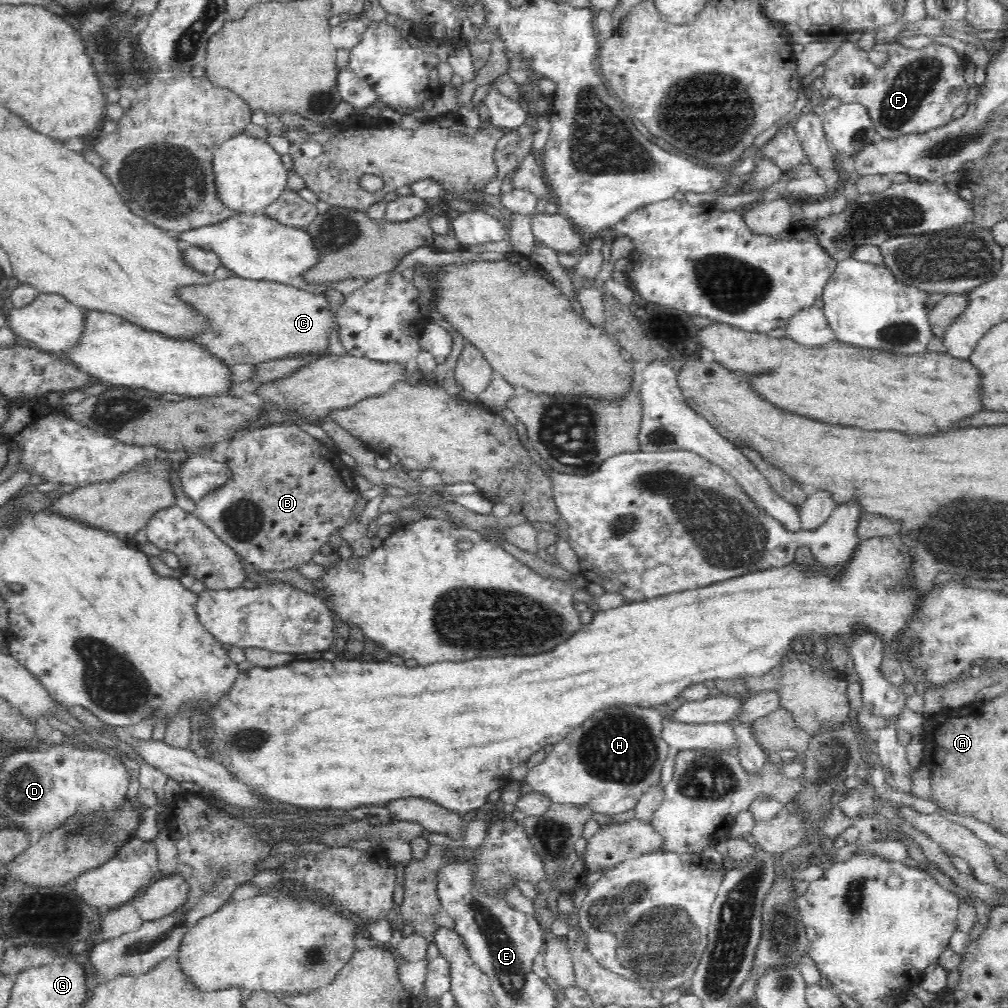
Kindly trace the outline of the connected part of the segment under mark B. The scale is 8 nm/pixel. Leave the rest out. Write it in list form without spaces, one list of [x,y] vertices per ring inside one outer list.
[[[278,424],[270,425],[250,432],[244,432],[234,436],[232,440],[227,443],[225,448],[226,458],[228,458],[228,465],[233,469],[233,477],[229,478],[224,485],[218,487],[216,490],[210,491],[206,496],[202,496],[195,503],[194,515],[202,522],[206,523],[224,543],[230,548],[233,548],[243,562],[251,564],[253,568],[258,568],[260,571],[284,571],[298,569],[305,563],[312,561],[314,554],[320,551],[322,545],[326,545],[331,540],[331,536],[335,531],[345,527],[347,524],[361,525],[357,515],[353,513],[356,500],[358,500],[358,493],[356,483],[354,483],[355,473],[352,468],[346,465],[340,459],[340,452],[332,447],[329,447],[321,439],[314,438],[313,435],[308,434],[296,424]]]

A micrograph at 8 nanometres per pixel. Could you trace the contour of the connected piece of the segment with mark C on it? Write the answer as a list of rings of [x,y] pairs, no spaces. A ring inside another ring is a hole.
[[[232,277],[215,280],[208,285],[192,285],[181,289],[182,300],[196,307],[202,314],[208,314],[214,322],[210,334],[202,337],[202,344],[222,363],[254,364],[286,357],[320,357],[329,354],[330,334],[340,332],[337,314],[330,310],[330,304],[324,294],[313,294],[288,283],[254,281],[246,278]]]

